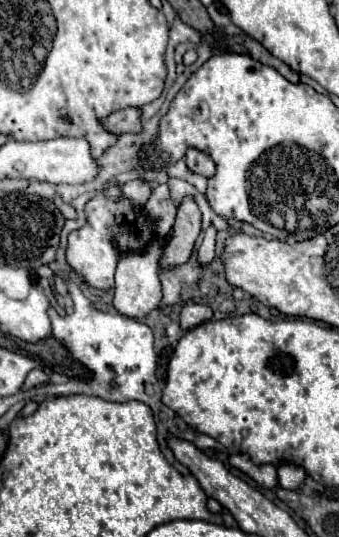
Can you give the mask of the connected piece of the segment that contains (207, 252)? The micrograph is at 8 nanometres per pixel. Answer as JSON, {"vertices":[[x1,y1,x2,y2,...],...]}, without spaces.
{"vertices":[[209,225,205,231,205,239,201,243,201,249,199,249,199,261,201,263,213,261,213,257,215,257,215,235,217,235,217,229,213,225]]}

